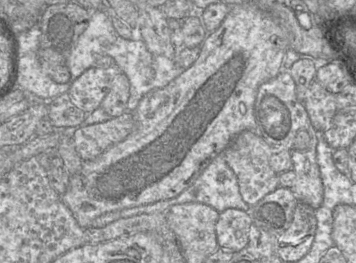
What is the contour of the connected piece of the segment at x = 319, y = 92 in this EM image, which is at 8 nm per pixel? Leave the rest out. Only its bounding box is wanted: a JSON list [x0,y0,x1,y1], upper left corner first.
[303,80,338,132]

